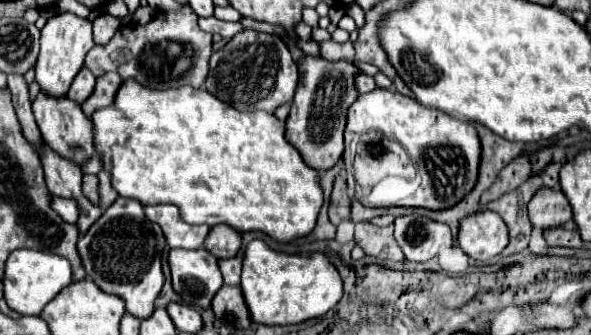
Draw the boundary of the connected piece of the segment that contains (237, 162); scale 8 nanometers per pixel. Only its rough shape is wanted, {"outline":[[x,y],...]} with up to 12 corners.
{"outline":[[125,80],[93,114],[123,198],[289,242],[319,176],[267,112]]}

